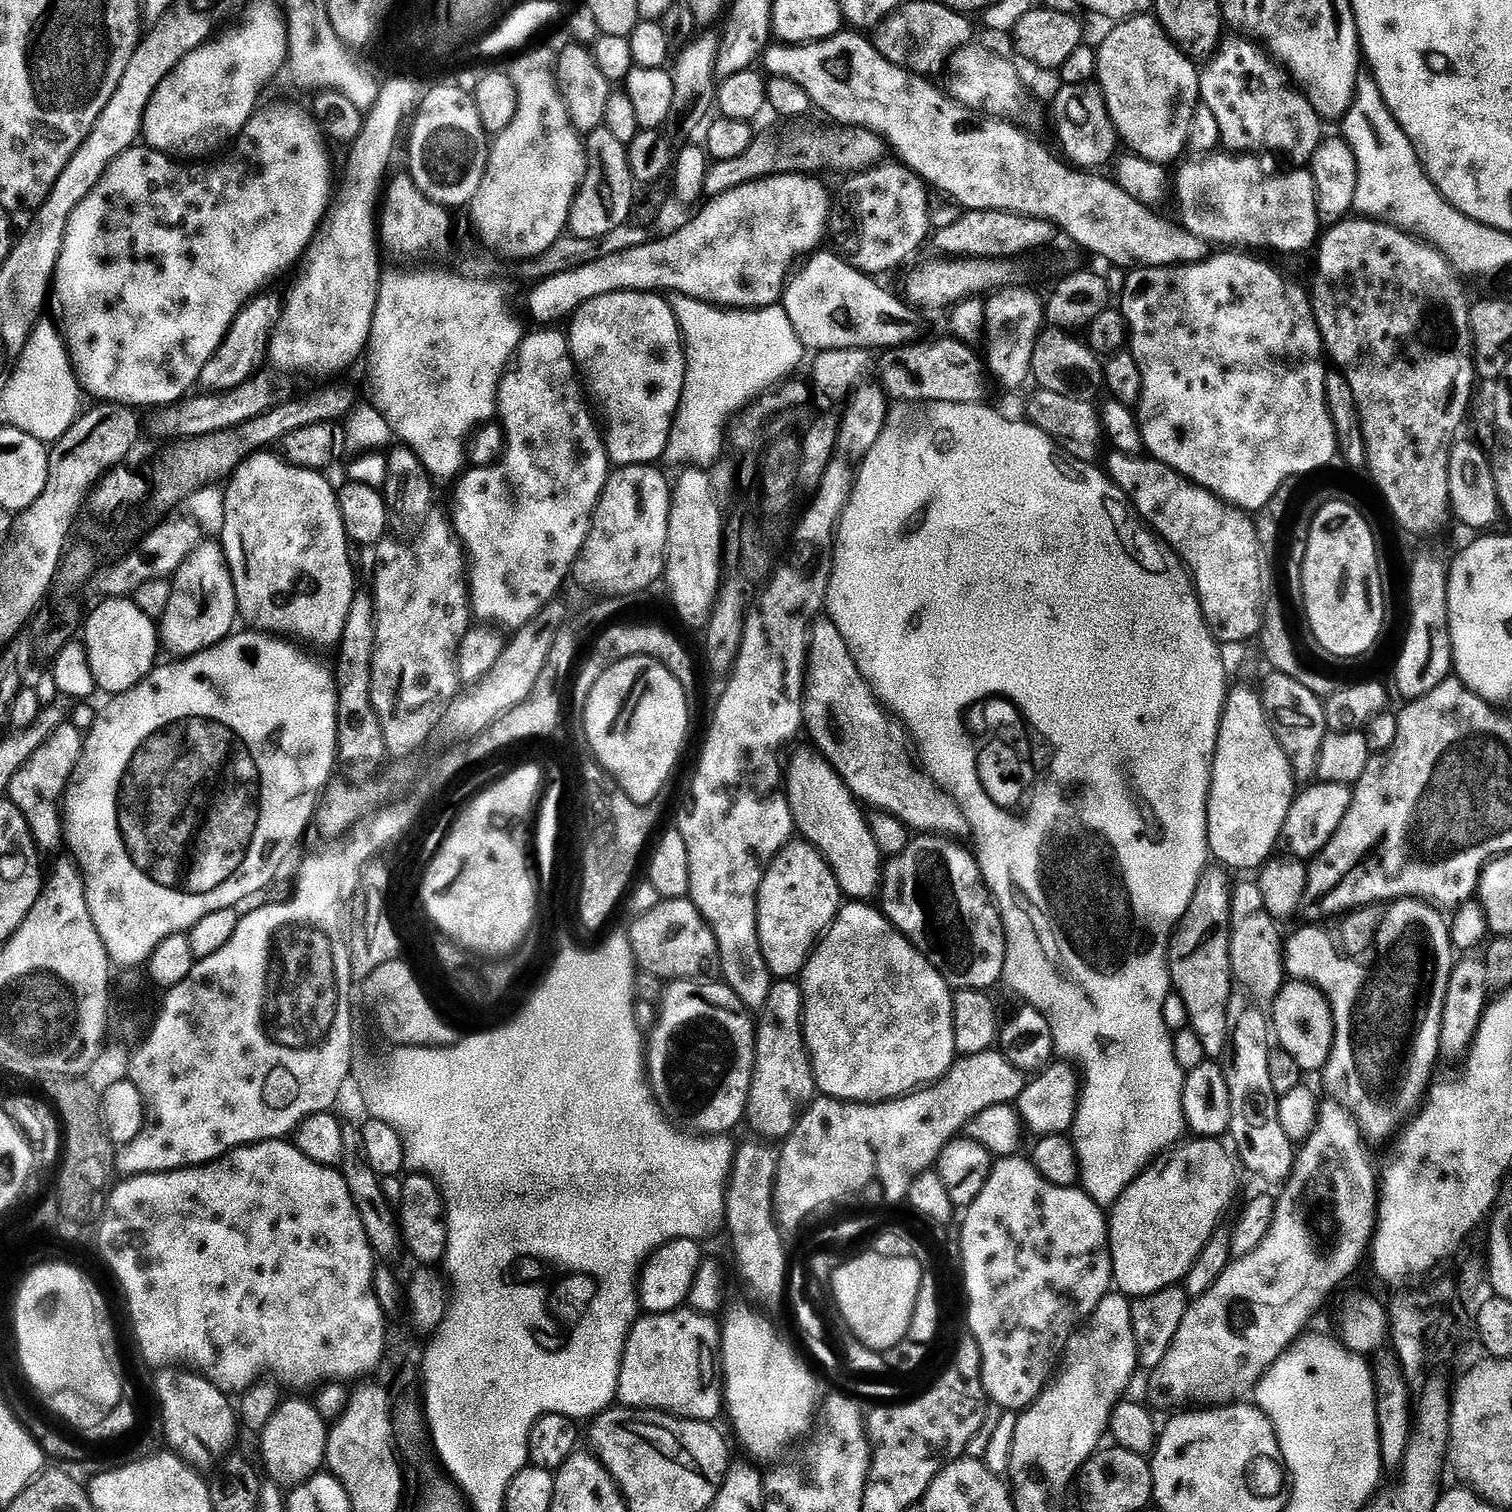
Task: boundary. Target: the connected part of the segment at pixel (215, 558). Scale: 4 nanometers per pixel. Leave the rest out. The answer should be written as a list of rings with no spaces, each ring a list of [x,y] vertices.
[[[203,543],[190,558],[171,577],[172,593],[165,614],[158,621],[158,640],[173,652],[173,657],[187,658],[205,652],[215,644],[225,640],[233,631],[232,623],[237,623],[238,609],[236,606],[236,591],[232,581],[232,572],[228,569],[228,560],[224,556],[223,547],[219,543]]]

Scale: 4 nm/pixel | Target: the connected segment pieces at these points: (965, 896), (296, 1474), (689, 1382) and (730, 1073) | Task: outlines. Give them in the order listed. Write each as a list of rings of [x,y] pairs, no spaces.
[[[920,834],[909,839],[902,854],[889,859],[882,868],[882,911],[897,930],[925,956],[948,981],[953,990],[975,988],[992,990],[1001,983],[1006,958],[1006,938],[1000,909],[984,882],[980,872],[980,862],[971,851],[963,848],[963,843],[951,839]]]
[[[285,1399],[258,1436],[269,1477],[281,1486],[295,1486],[317,1475],[328,1455],[328,1429],[326,1418],[311,1399]]]
[[[691,1310],[641,1315],[633,1324],[624,1347],[616,1391],[619,1403],[637,1410],[659,1410],[681,1420],[715,1421],[715,1416],[722,1412],[722,1388],[718,1383],[720,1329],[721,1325],[713,1317]]]
[[[671,981],[660,1000],[660,1013],[656,1016],[652,1037],[646,1040],[646,1075],[652,1085],[652,1095],[664,1102],[669,1092],[676,1108],[667,1109],[668,1119],[677,1128],[698,1136],[722,1136],[738,1127],[740,1120],[742,1124],[755,1072],[757,1025],[753,1013],[727,984],[712,983],[716,982]]]

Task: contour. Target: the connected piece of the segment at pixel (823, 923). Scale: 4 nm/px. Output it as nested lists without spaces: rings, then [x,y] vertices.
[[[796,838],[787,844],[774,858],[762,878],[762,886],[756,899],[756,929],[762,958],[776,978],[796,978],[803,973],[818,941],[828,931],[837,912],[842,907],[842,893],[830,866],[812,844]]]

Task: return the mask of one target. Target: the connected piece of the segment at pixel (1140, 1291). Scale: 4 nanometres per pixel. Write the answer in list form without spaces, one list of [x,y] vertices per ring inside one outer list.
[[[1188,1138],[1177,1143],[1168,1151],[1160,1153],[1111,1205],[1107,1221],[1108,1249],[1112,1252],[1112,1278],[1115,1287],[1125,1296],[1149,1296],[1163,1288],[1179,1285],[1216,1229],[1221,1227],[1223,1220],[1220,1219],[1227,1214],[1236,1196],[1238,1164],[1233,1153],[1229,1149],[1228,1153],[1220,1143],[1216,1138]]]

